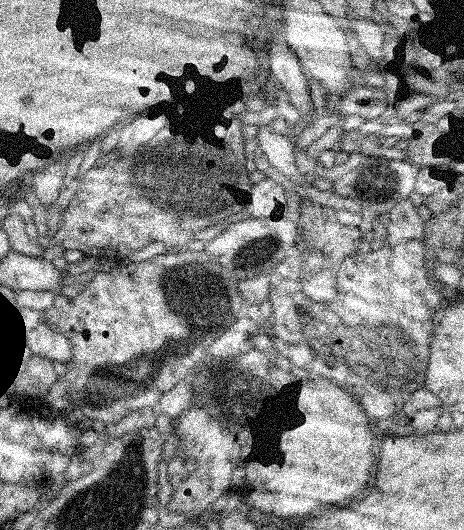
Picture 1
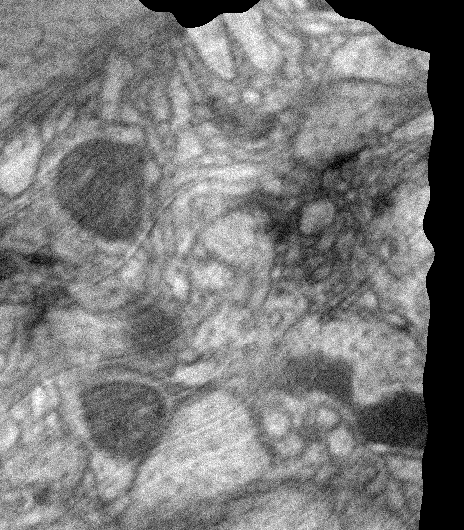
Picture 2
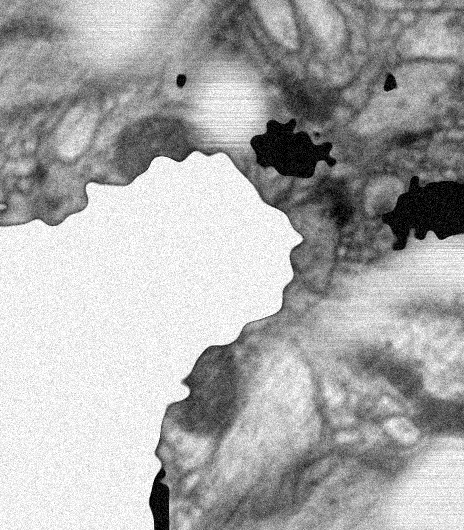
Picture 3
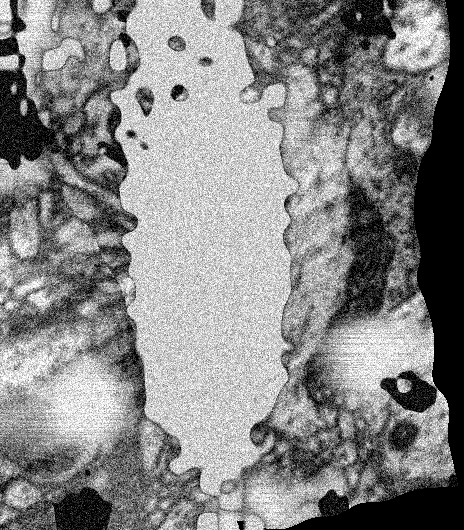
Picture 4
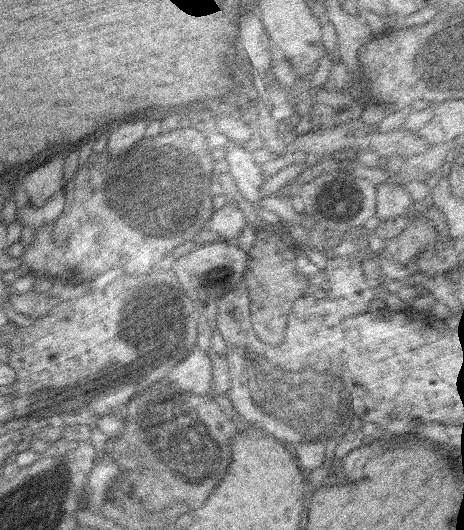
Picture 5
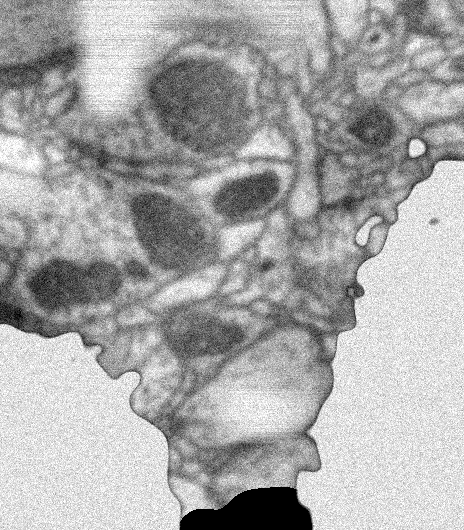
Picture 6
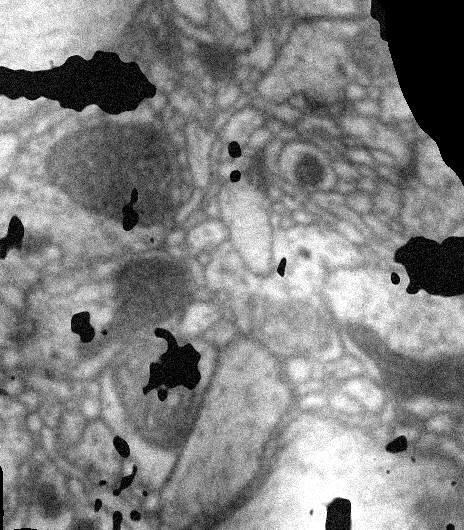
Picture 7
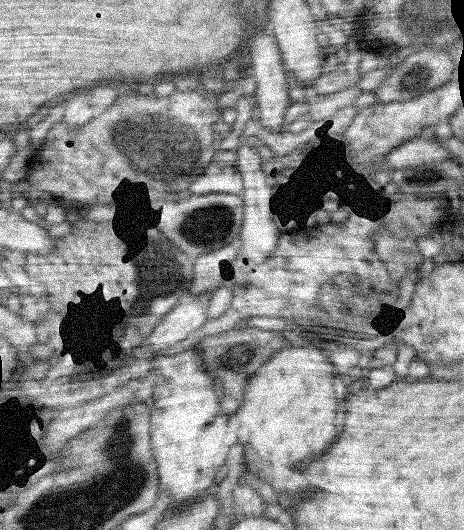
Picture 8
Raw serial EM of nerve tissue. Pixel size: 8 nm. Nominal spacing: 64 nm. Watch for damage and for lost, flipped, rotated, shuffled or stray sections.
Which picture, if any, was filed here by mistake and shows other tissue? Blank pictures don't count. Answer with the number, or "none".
4

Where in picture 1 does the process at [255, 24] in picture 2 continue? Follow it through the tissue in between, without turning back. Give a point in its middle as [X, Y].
[316, 37]

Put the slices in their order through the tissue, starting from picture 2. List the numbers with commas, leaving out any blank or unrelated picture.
2, 3, 7, 5, 1, 6, 8

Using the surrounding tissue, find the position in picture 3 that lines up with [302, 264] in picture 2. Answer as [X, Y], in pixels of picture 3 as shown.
[369, 247]

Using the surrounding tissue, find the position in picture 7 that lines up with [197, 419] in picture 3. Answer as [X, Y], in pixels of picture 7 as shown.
[155, 428]

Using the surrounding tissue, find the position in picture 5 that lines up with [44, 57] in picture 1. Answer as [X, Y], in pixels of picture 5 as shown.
[26, 58]

